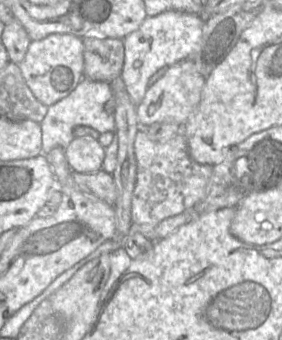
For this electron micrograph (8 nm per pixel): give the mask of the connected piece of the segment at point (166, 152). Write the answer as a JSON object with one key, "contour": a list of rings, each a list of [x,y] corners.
{"contour":[[[140,128],[134,141],[134,152],[137,174],[131,200],[132,223],[129,234],[138,231],[156,241],[155,226],[166,218],[191,211],[204,199],[213,166],[199,164],[191,158],[182,132],[164,142],[155,142],[148,137],[144,128]]]}

